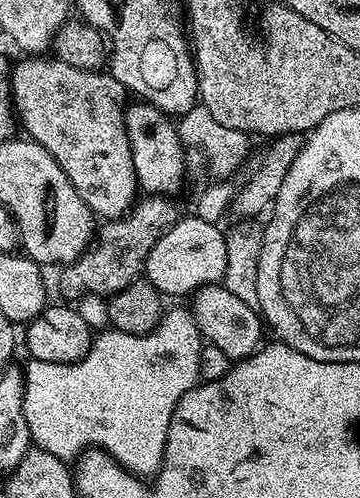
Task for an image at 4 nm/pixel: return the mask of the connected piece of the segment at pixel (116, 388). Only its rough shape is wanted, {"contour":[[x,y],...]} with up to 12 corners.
{"contour":[[188,309],[26,361],[32,445],[156,475],[199,385]]}

